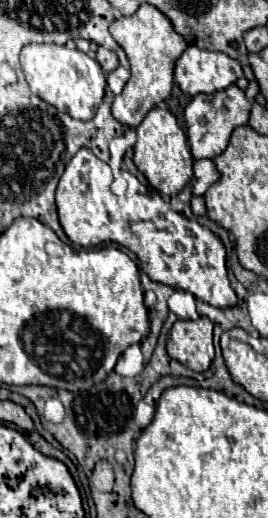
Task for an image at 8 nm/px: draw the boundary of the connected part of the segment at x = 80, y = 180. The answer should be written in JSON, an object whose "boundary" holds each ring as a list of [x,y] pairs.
{"boundary":[[[81,148],[69,160],[55,192],[59,222],[67,238],[83,248],[117,242],[139,258],[143,272],[153,282],[191,292],[195,298],[217,308],[237,304],[237,296],[227,278],[221,240],[209,228],[173,212],[169,202],[143,186],[133,174],[122,172],[124,182],[113,180],[109,164],[99,160],[89,148]]]}

